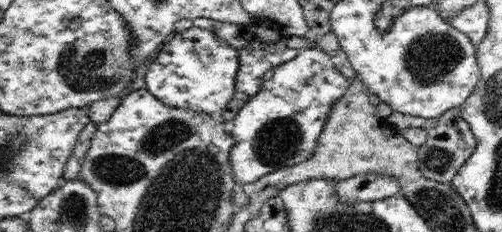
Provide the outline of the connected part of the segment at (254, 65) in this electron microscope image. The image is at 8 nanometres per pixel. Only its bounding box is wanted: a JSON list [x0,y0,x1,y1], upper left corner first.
[193,19,299,97]

